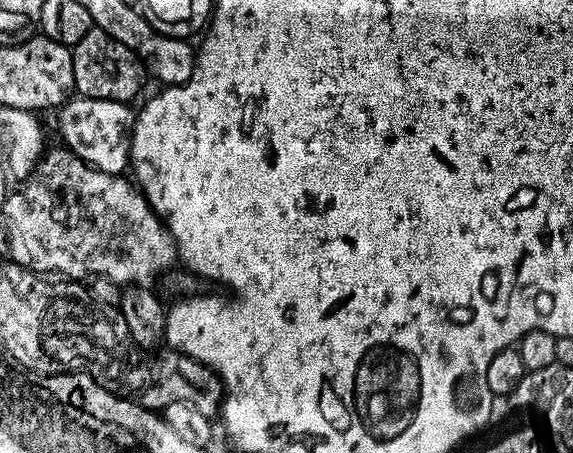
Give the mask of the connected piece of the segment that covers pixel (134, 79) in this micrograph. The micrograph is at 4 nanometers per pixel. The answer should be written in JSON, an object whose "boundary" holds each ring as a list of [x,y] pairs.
{"boundary":[[[93,29],[78,41],[72,48],[72,60],[74,61],[74,85],[75,94],[85,99],[105,99],[106,101],[118,101],[128,103],[140,91],[140,86],[146,80],[144,64],[140,62],[122,41],[114,41],[110,33],[99,29]]]}

